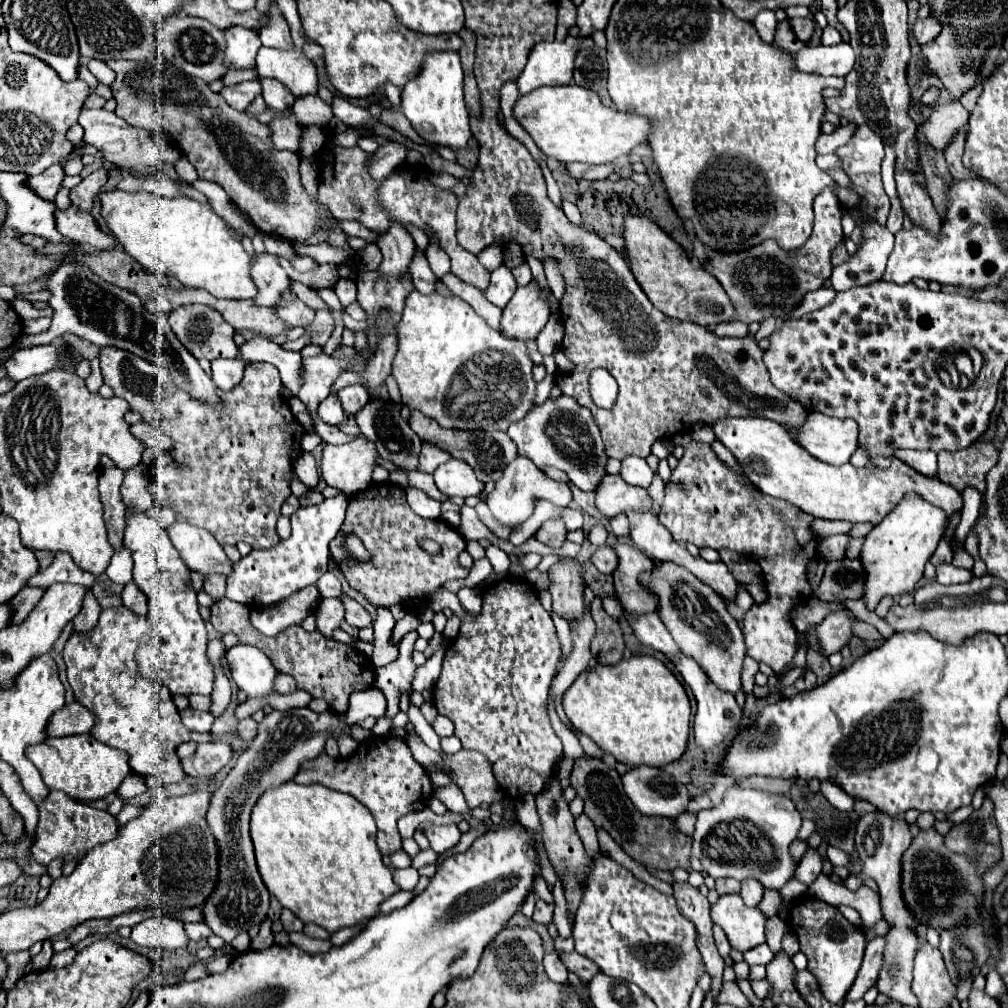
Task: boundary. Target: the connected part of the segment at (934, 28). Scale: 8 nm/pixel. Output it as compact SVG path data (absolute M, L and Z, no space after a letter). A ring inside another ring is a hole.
M932 15L926 19L918 19L914 25L914 35L918 43L930 43L938 33L940 33L940 19L936 21L936 17Z

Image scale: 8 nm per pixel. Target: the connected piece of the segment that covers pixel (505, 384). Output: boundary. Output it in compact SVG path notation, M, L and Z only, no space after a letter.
M414 289L406 297L402 321L398 323L398 353L392 363L392 375L410 409L418 409L446 427L506 431L510 423L524 419L534 405L536 381L532 367L534 363L526 357L524 343L504 339L458 295L444 297L436 291L424 295Z

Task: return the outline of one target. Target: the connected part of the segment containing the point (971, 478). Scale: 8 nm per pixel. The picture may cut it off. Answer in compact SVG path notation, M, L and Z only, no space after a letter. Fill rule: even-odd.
M980 441L962 451L940 451L938 477L940 481L956 487L958 491L964 491L966 487L976 487L980 493L984 493L984 477L996 465L996 459L998 459L998 449L992 443L980 443Z

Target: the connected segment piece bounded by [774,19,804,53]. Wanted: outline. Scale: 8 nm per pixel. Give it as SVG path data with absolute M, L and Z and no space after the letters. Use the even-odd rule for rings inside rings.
M784 19L782 23L778 23L774 43L778 47L782 47L784 51L790 51L790 53L796 53L796 51L800 51L804 47L804 43L800 39L796 39L796 35L792 33L792 27L790 27L788 19Z

